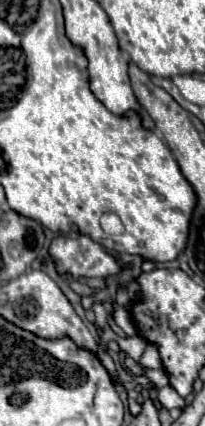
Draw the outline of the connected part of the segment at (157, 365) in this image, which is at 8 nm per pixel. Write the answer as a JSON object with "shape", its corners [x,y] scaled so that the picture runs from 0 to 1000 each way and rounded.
{"shape":[[[722,810],[712,824],[693,829],[673,857],[683,857],[683,862],[712,862],[712,866],[790,866],[790,847],[780,847],[771,819],[761,819],[751,810]]]}

